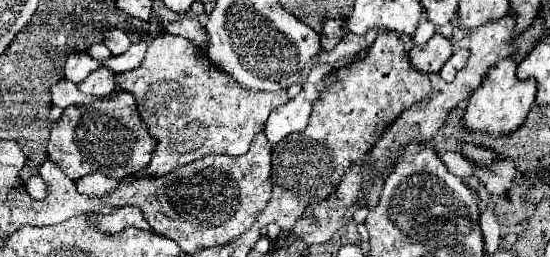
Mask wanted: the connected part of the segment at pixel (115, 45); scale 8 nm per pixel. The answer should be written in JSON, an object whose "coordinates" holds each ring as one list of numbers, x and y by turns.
{"coordinates":[[111,29,105,33,105,45,113,55,123,55,131,45,131,37,121,29]]}

